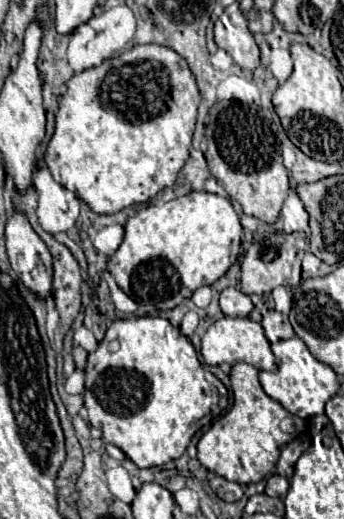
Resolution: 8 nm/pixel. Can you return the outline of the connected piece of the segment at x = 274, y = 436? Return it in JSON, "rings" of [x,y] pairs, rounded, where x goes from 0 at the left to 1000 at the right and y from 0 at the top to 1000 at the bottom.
{"rings":[[[686,699],[674,707],[674,788],[640,803],[576,850],[576,888],[605,908],[622,908],[628,915],[680,931],[750,931],[791,915],[820,861],[890,830],[890,811],[855,803],[808,773],[767,757],[750,719],[756,715],[721,699]]]}

